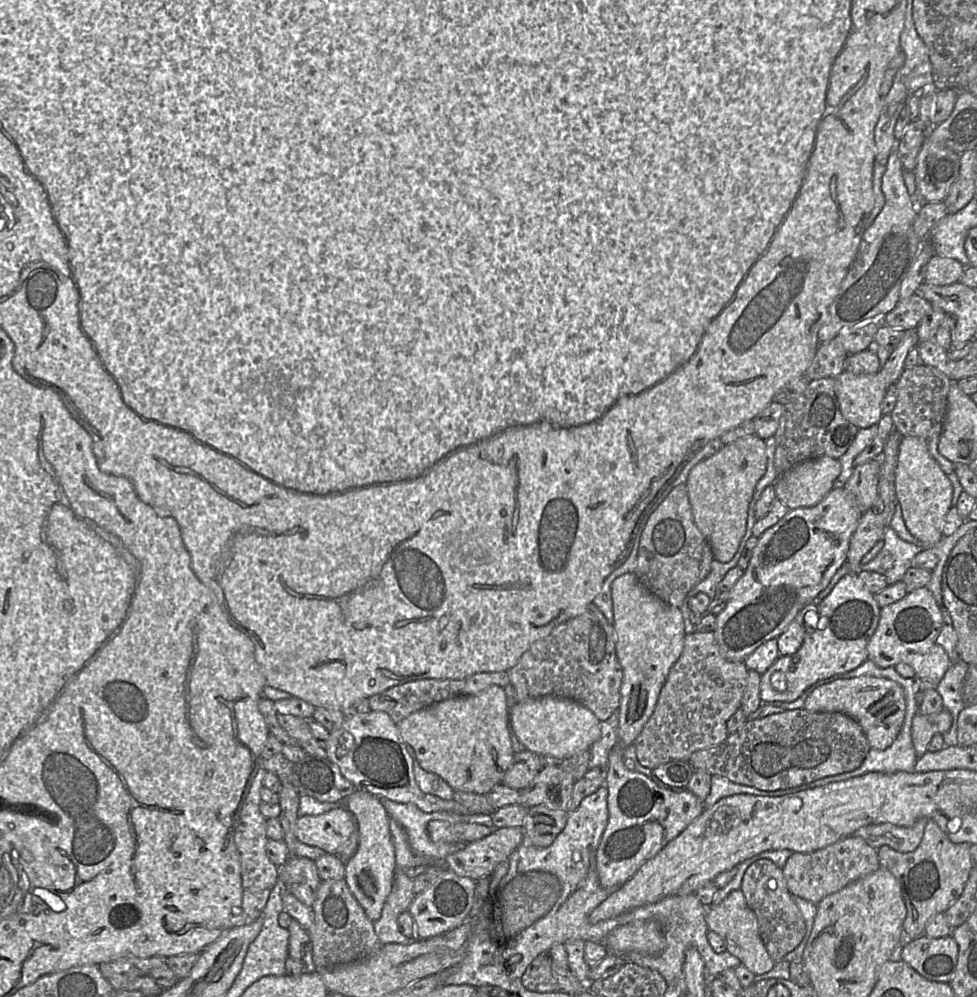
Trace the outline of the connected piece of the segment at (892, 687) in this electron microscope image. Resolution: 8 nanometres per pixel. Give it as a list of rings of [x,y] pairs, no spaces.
[[[860,676],[835,680],[814,689],[807,697],[803,709],[809,712],[843,713],[862,728],[870,748],[884,750],[898,736],[903,725],[906,700],[902,687],[889,679]]]

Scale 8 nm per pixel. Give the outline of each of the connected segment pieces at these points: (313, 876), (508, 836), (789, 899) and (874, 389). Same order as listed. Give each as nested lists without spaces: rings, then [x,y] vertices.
[[[290,856],[279,866],[279,880],[304,905],[311,907],[321,879],[314,860]]]
[[[523,827],[496,828],[491,834],[448,855],[445,866],[458,876],[474,881],[491,876],[497,866],[521,845],[523,836]]]
[[[758,860],[746,870],[740,889],[757,917],[760,936],[769,955],[775,963],[782,961],[801,943],[806,930],[804,918],[788,889],[783,869],[771,860]]]
[[[843,371],[836,378],[836,397],[843,416],[858,429],[877,425],[888,388],[880,373],[856,375]]]

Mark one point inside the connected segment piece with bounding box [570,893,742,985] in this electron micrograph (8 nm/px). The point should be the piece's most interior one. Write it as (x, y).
(683, 918)

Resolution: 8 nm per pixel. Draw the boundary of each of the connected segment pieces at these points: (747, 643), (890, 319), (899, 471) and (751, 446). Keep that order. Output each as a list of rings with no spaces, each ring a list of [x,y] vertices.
[[[833,488],[817,505],[789,510],[777,524],[759,537],[747,569],[735,583],[726,607],[716,616],[714,634],[727,660],[743,662],[760,645],[777,639],[798,612],[816,599],[846,562],[850,540],[861,516],[852,494],[846,488]]]
[[[921,294],[900,299],[896,307],[884,317],[885,325],[902,330],[916,330],[920,321],[931,312],[932,304]]]
[[[903,436],[895,469],[896,503],[901,508],[905,526],[922,548],[931,548],[942,539],[944,520],[952,507],[953,486],[937,461],[931,456],[927,440]]]
[[[756,434],[723,445],[714,455],[699,462],[685,483],[694,522],[710,545],[714,559],[727,563],[734,557],[745,535],[749,503],[767,468],[765,441]]]

